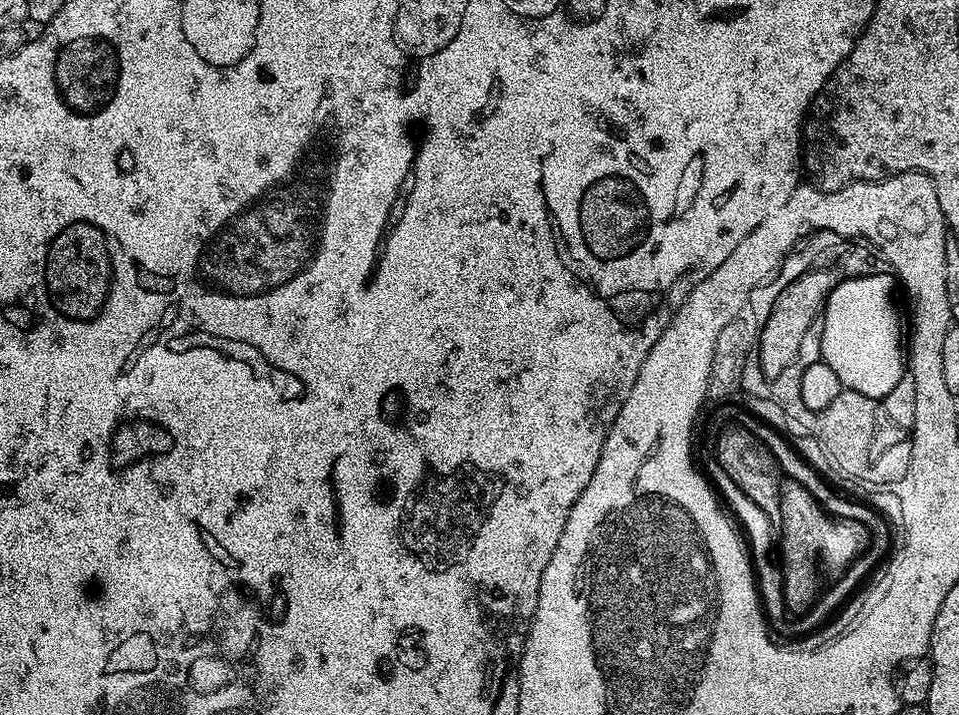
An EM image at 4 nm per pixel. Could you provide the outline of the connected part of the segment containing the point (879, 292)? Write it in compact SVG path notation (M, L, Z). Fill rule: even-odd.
M888 272L847 277L829 294L822 313L820 352L832 362L836 380L845 389L875 400L883 400L906 374L900 320L892 300L894 286L895 277Z

